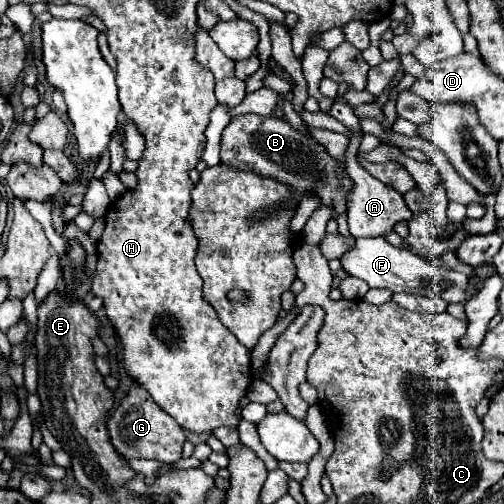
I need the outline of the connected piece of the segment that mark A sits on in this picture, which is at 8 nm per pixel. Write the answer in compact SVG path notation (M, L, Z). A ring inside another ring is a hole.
M342 82L338 87L338 97L335 99L329 115L346 125L354 135L350 137L350 143L345 152L347 173L353 181L353 189L347 196L347 221L349 221L349 231L351 235L357 237L371 237L371 235L385 235L391 233L393 227L401 221L409 221L413 217L413 213L409 211L409 207L405 205L401 193L397 193L393 187L385 185L381 181L372 177L358 162L356 154L362 141L361 127L358 118L354 114L354 109L349 106L343 99L343 95L347 92L349 86Z

